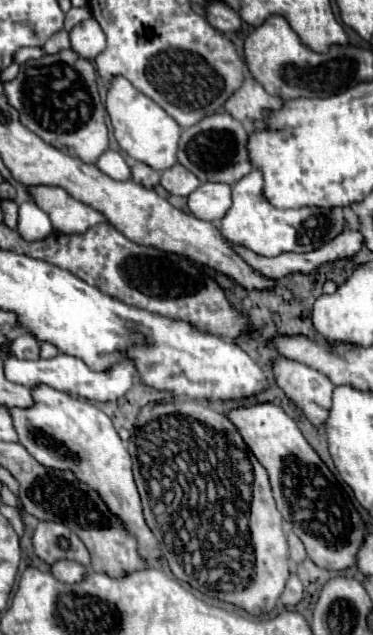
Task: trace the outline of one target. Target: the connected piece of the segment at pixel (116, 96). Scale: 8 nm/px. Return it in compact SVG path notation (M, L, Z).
M116 75L110 81L106 95L106 111L110 115L110 123L114 127L114 137L118 145L132 159L148 163L156 171L164 171L176 163L180 125L162 107L158 107L158 103L154 103L150 97L138 91L126 77Z

